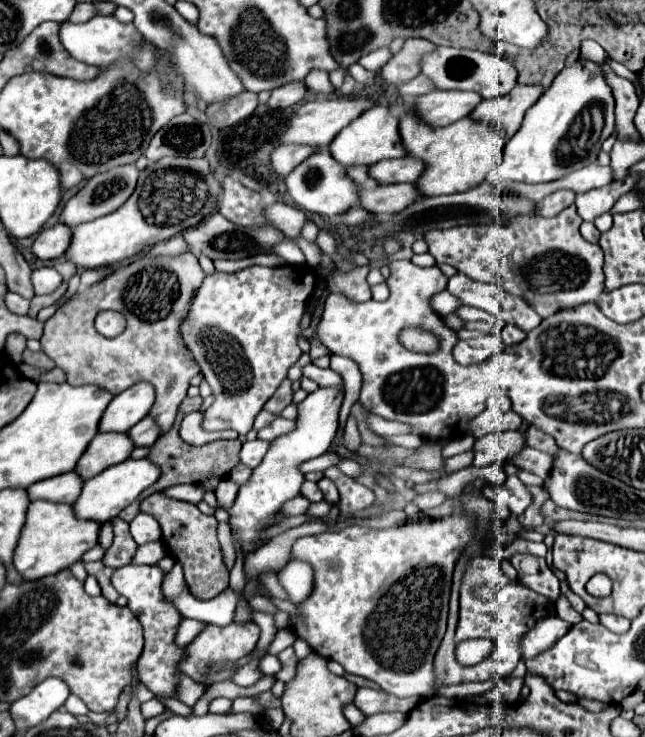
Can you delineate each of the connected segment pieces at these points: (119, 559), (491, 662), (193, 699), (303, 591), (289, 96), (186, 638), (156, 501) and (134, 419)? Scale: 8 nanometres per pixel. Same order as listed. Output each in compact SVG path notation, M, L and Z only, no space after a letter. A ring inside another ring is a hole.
M112 518L112 530L114 530L114 544L110 546L110 550L104 554L104 564L110 568L122 568L128 566L136 554L138 544L134 542L134 538L130 536L128 530L128 522L124 522L122 518Z
M476 556L470 558L466 564L466 572L460 586L460 622L456 628L456 644L468 638L488 638L496 644L492 654L478 662L476 666L462 666L454 654L446 658L446 682L444 684L462 684L462 682L482 682L482 680L496 680L506 678L518 664L522 652L520 652L520 640L536 626L540 618L549 615L549 606L545 605L545 597L536 594L528 586L520 584L518 580L510 580L502 570L498 560L488 556ZM480 582L492 582L492 586L498 590L498 596L494 602L480 602L474 598L472 588Z
M182 676L180 678L180 686L178 686L178 698L188 704L188 706L194 706L198 702L198 698L204 694L204 686L202 684L196 684L192 678L188 676Z
M292 560L280 572L280 584L294 604L306 600L314 590L314 570L308 562Z
M290 82L288 86L280 86L272 92L268 106L270 108L288 108L288 106L302 102L306 94L308 94L308 88L304 82Z
M184 618L182 624L180 624L180 628L178 628L176 642L178 642L180 646L186 646L186 644L190 644L190 642L192 642L192 640L202 632L202 630L204 630L204 624L202 624L202 622Z
M156 492L148 496L140 504L140 508L142 512L154 516L160 522L164 544L170 556L176 558L184 566L184 578L186 578L188 590L196 598L210 600L210 598L216 598L224 588L228 588L228 570L222 562L222 552L216 538L218 522L214 516L202 514L196 504L168 498L164 492Z
M138 382L120 392L106 408L100 420L100 432L128 432L150 412L154 398L154 386L148 382Z

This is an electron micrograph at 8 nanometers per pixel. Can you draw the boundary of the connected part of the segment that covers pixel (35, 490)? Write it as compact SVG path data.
M72 470L72 474L60 474L60 478L48 478L48 482L36 482L28 488L30 500L50 500L50 502L64 502L74 504L80 496L84 480Z

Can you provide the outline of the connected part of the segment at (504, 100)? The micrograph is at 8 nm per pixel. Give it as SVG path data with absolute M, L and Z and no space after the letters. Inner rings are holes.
M514 86L508 94L500 98L482 100L470 114L474 120L486 120L490 124L502 126L508 136L516 134L526 110L542 96L544 86Z

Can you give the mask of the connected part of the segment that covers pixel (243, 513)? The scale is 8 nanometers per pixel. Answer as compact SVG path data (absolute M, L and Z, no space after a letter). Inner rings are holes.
M318 388L316 392L308 394L300 404L298 404L298 416L296 416L296 428L280 438L276 438L270 444L270 450L266 452L264 460L260 466L254 468L250 480L240 486L240 492L230 508L226 512L230 514L230 528L232 534L236 536L242 556L246 558L248 554L256 552L260 546L268 544L270 538L262 538L262 532L272 528L276 524L276 516L284 502L292 500L298 496L300 486L304 482L304 474L298 470L302 462L312 460L324 452L328 452L336 430L338 430L338 412L342 406L340 392L334 388Z

